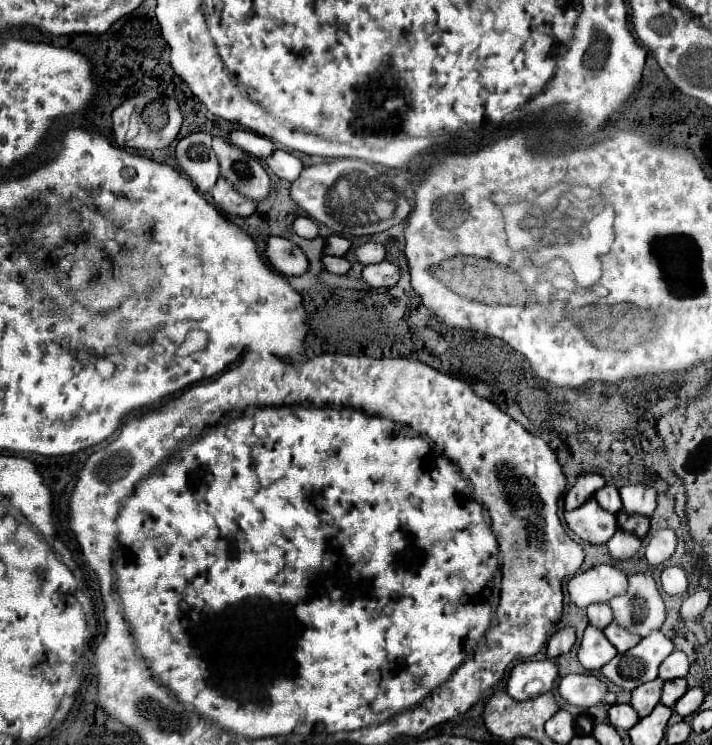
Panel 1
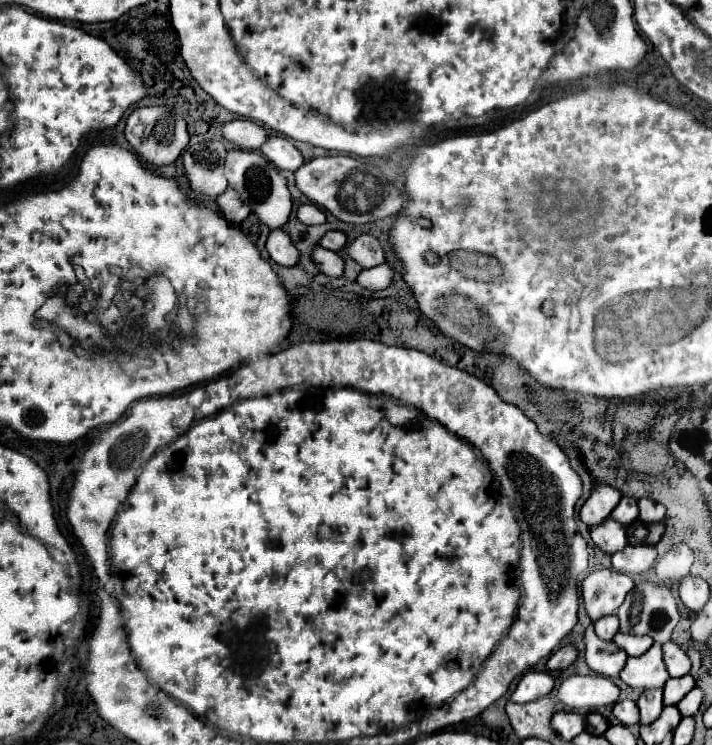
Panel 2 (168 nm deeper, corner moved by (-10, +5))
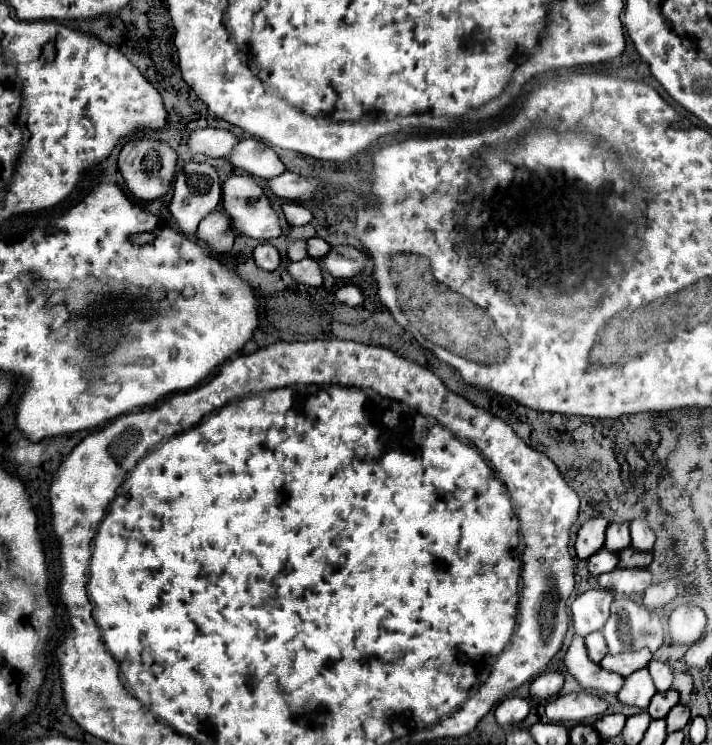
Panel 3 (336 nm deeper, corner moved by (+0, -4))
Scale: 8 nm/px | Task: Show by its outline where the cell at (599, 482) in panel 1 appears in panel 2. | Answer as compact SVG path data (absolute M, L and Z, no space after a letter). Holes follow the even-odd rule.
M595 484L591 496L581 506L579 516L587 526L599 524L611 514L611 510L617 506L619 500L621 500L621 492L619 490L611 488L609 484Z

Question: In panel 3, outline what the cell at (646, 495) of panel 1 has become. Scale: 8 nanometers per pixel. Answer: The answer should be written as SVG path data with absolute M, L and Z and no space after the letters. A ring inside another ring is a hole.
M635 519L631 523L631 547L637 551L653 551L655 545L655 533L649 529L647 521Z

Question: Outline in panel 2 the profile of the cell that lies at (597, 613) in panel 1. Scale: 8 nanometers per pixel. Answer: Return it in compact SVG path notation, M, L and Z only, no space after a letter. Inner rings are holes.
M609 614L609 616L595 620L595 632L603 640L611 640L617 630L619 630L619 618L615 614Z

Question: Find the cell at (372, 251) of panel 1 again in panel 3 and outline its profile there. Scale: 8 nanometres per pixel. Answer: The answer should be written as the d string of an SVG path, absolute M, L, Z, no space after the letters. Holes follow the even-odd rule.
M337 245L337 247L331 247L329 253L321 259L321 265L333 277L349 279L363 271L365 261L367 261L367 257L359 249L349 247L349 245Z

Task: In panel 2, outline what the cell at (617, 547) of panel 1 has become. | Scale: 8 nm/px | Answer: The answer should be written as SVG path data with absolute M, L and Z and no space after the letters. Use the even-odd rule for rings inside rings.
M627 544L623 550L611 556L613 570L623 574L641 574L653 568L657 560L657 550L651 544Z

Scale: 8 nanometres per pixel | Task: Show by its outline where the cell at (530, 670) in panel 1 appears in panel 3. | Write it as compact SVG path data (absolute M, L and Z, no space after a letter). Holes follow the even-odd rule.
M509 697L501 701L495 709L495 719L499 727L509 727L515 723L521 723L529 713L529 701L521 697Z

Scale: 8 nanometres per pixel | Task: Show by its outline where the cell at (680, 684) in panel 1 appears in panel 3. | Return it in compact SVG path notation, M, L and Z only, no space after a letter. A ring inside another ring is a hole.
M669 689L665 693L655 693L651 699L651 705L647 707L647 713L653 719L663 719L677 703L679 703L679 693L673 689Z

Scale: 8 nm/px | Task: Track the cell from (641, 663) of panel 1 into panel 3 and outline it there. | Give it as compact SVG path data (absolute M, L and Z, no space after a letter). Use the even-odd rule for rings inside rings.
M639 669L633 675L625 677L625 685L623 689L617 693L619 701L631 707L639 707L639 709L647 709L651 703L651 697L655 695L655 685L651 681L651 675L647 669Z

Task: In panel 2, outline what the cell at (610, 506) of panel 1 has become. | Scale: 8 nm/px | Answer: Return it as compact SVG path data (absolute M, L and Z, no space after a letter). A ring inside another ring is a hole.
M623 496L619 500L619 504L615 506L615 510L611 512L611 518L629 526L631 522L637 520L637 514L639 514L639 508L637 508L637 500L631 498L631 496Z

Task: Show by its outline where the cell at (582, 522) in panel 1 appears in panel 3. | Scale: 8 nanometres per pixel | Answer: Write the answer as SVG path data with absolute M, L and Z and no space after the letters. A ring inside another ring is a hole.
M601 549L599 553L595 553L593 557L587 559L587 569L593 577L599 577L601 573L609 573L617 567L619 557L615 553L609 553L607 549Z

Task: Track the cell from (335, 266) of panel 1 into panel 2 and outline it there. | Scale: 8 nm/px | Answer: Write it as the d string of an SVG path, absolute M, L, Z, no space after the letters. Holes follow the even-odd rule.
M317 246L313 250L313 262L319 266L319 270L327 276L343 276L345 270L345 260L331 250L325 250L321 246Z

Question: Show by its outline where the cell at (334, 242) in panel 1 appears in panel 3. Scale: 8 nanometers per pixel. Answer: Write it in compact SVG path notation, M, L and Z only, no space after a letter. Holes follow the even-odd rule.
M307 239L307 255L311 259L321 259L329 251L329 243L323 239Z

